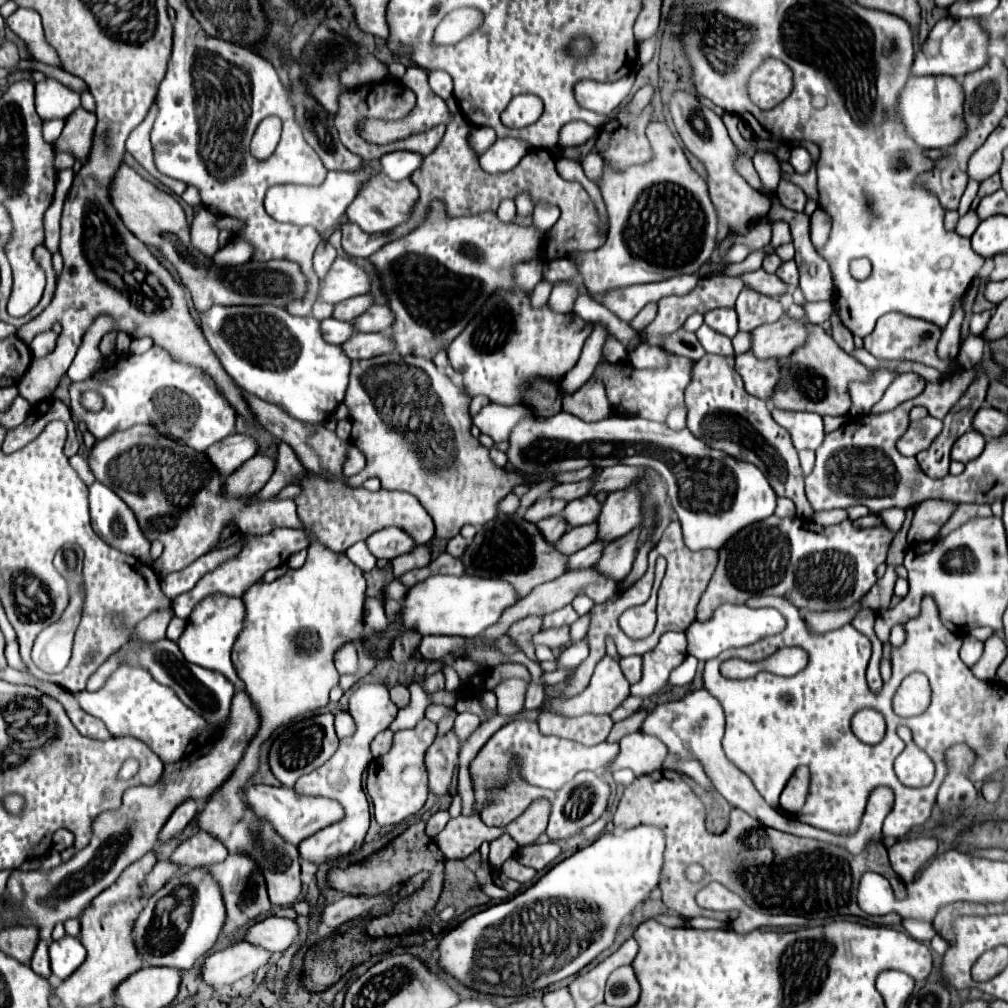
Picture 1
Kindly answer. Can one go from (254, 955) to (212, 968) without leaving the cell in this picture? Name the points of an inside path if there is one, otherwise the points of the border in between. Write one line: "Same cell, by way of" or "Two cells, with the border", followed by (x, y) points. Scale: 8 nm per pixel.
Same cell, by way of (233, 962)

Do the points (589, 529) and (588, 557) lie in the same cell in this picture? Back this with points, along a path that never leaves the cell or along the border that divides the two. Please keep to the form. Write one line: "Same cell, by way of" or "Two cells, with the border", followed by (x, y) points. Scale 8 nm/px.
Two cells, with the border (568, 557), (570, 557), (572, 554), (575, 554), (576, 552), (579, 552), (582, 548), (585, 548), (586, 546), (593, 544), (597, 539)

